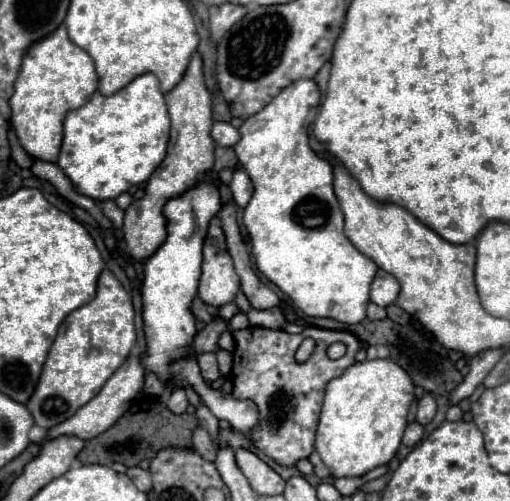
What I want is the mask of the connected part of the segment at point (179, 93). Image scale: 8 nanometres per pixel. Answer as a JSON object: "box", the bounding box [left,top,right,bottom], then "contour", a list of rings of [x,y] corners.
{"box":[123,54,215,262],"contour":[[[193,54],[189,68],[183,80],[165,94],[165,102],[171,116],[171,138],[167,146],[167,156],[159,164],[159,168],[151,174],[149,184],[145,188],[145,196],[133,202],[125,210],[123,234],[127,242],[127,252],[137,262],[147,262],[147,258],[165,242],[167,238],[167,218],[163,214],[163,206],[171,200],[201,184],[213,168],[213,150],[215,142],[211,140],[211,92],[203,82],[203,62],[199,54]]]}

